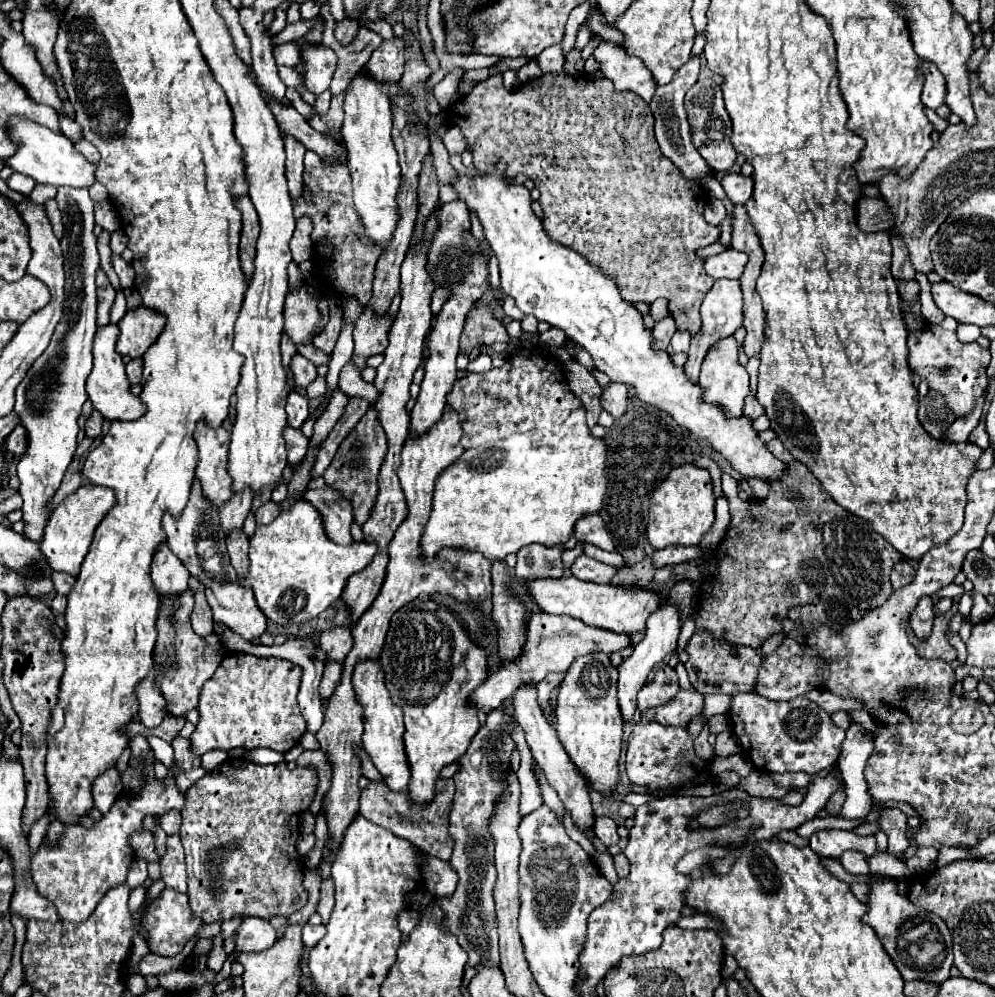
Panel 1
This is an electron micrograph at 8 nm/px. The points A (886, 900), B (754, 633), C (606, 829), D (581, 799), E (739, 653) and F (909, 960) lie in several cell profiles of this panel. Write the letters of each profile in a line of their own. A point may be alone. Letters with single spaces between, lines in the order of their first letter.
A F
B
C
D
E

